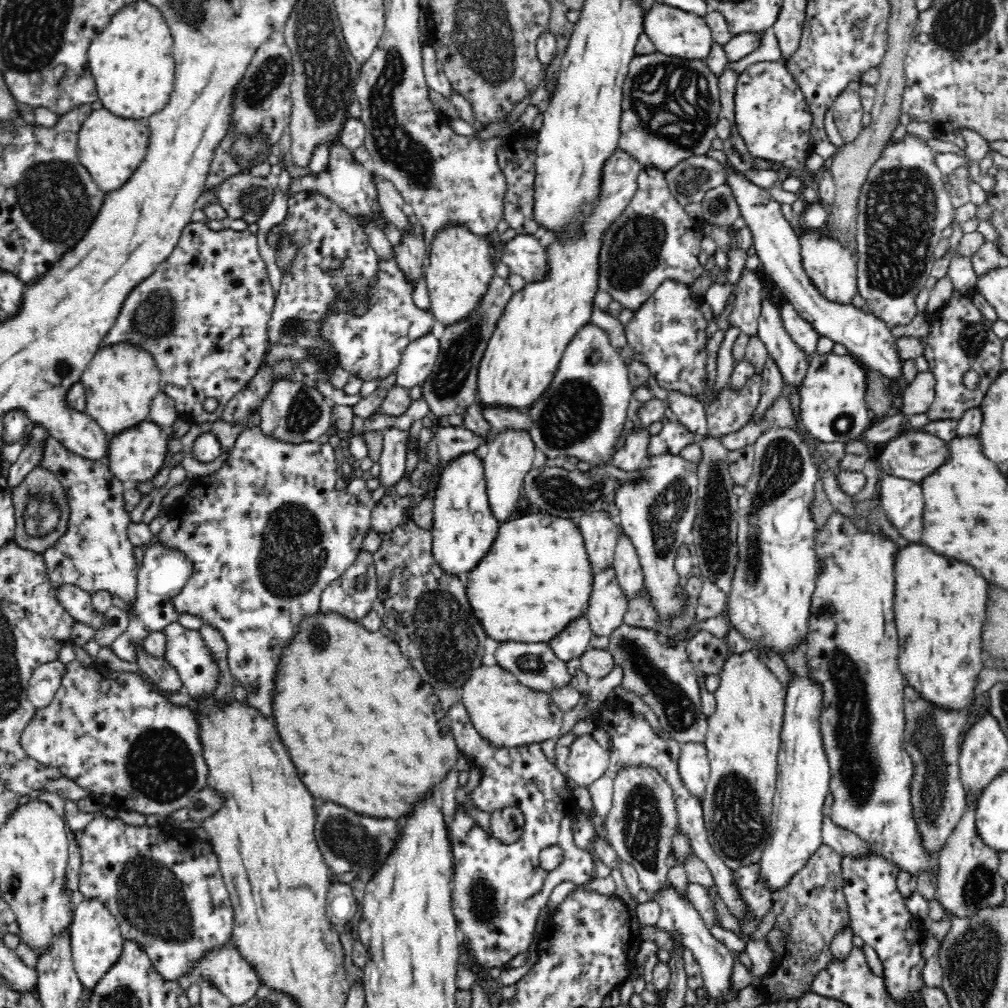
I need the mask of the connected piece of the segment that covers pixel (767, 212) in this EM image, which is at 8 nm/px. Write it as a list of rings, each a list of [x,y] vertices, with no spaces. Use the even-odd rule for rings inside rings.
[[[725,164],[728,169],[726,183],[732,185],[740,214],[745,225],[750,228],[755,252],[760,259],[760,272],[772,281],[781,297],[795,306],[798,314],[806,319],[820,336],[827,336],[835,343],[846,346],[848,352],[856,355],[869,369],[898,382],[902,378],[902,360],[897,355],[896,338],[892,336],[889,325],[874,314],[858,310],[852,304],[835,304],[826,300],[816,291],[802,264],[800,238],[790,222],[784,218],[781,204],[774,200],[763,188],[746,180],[738,171]]]

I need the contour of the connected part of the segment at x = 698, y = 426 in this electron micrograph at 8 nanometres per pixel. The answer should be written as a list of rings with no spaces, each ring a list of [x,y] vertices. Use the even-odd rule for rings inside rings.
[[[668,391],[665,402],[667,408],[678,416],[678,421],[686,425],[688,430],[698,434],[699,437],[707,433],[706,405],[700,400],[678,391]]]

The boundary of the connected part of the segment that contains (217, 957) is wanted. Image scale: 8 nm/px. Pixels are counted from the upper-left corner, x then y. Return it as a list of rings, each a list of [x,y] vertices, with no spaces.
[[[233,944],[208,952],[198,960],[197,968],[189,972],[189,977],[197,983],[204,978],[212,980],[235,1006],[243,1006],[255,998],[261,988],[256,971]]]

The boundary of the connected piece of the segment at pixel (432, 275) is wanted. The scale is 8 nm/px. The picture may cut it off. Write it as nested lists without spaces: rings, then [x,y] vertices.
[[[448,226],[436,232],[429,242],[424,269],[431,300],[430,311],[435,322],[440,322],[446,328],[464,322],[476,312],[491,288],[492,278],[496,276],[496,266],[492,258],[492,247],[485,236],[474,235],[463,226]]]

